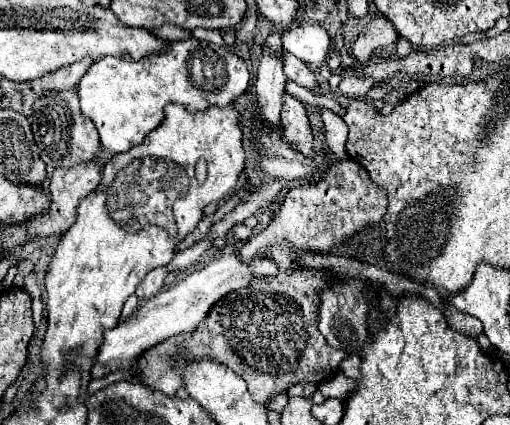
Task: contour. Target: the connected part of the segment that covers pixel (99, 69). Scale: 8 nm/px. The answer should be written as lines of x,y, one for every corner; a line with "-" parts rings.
189,38
189,40
169,42
165,52
149,54
147,58
141,58
137,62
127,54
121,58
115,58
115,56
101,58
81,78
77,92
81,98
83,114
87,118
91,118
99,130
101,144
111,154
119,154
119,152
131,150
133,146
139,146
145,140
145,136
163,122
163,118
165,118
163,108
167,104
171,104
171,102
183,104
189,114
207,110
209,106
227,106
247,90
249,80
251,80
251,76
249,76
247,64
237,54
229,52
225,46
217,46
217,44
211,44
205,40

